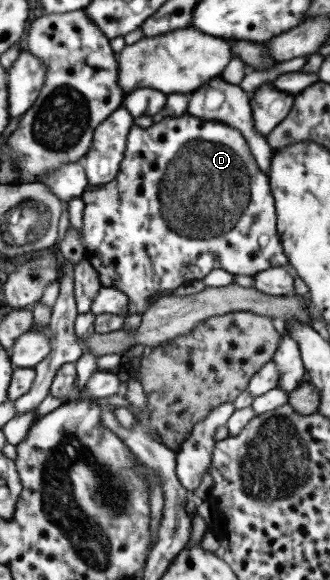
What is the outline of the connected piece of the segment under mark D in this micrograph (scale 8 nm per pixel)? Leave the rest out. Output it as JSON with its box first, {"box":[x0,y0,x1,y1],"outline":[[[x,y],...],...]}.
{"box":[81,112,296,315],"outline":[[[186,112],[179,117],[164,115],[161,121],[148,128],[142,128],[139,124],[135,124],[131,128],[125,157],[121,162],[116,179],[100,186],[88,186],[81,198],[85,204],[82,230],[83,240],[89,252],[87,259],[95,265],[102,285],[117,288],[128,295],[130,315],[144,315],[151,306],[150,298],[152,296],[156,296],[156,294],[172,295],[174,290],[180,288],[185,282],[190,280],[202,281],[213,270],[222,269],[230,272],[230,274],[255,277],[261,272],[282,266],[287,272],[296,274],[279,232],[278,208],[275,205],[275,194],[272,192],[270,178],[262,168],[259,168],[255,153],[243,132],[232,125],[224,124],[222,121],[203,119]]]}

